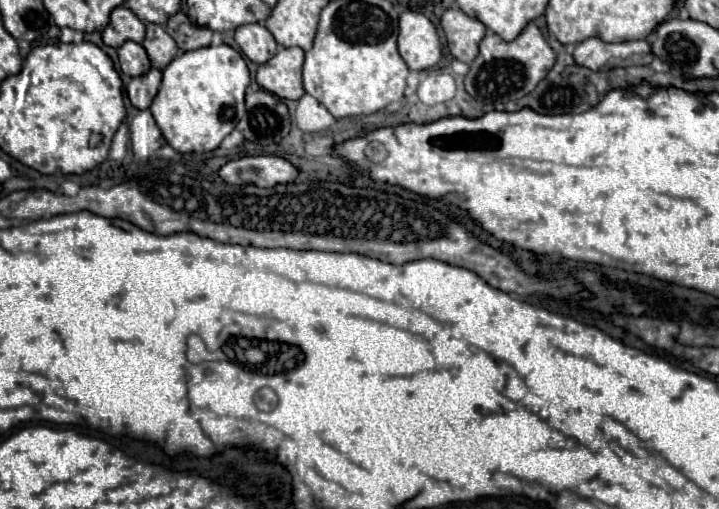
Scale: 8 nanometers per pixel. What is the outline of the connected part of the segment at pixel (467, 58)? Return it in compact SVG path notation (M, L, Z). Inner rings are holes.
M460 9L444 11L440 21L448 39L450 53L462 63L472 63L478 55L478 45L486 33L486 27Z

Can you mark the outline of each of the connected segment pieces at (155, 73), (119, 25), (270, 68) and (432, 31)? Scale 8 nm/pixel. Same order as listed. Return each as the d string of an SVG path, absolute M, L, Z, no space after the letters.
M150 69L146 75L134 77L126 87L130 103L138 109L148 109L160 89L160 83L162 83L162 73L158 69Z
M116 7L110 15L110 23L102 29L102 39L110 47L120 47L124 41L144 41L144 23L128 9Z
M300 47L280 49L270 61L258 67L256 81L280 99L300 99L304 95L302 65L304 51Z
M416 11L402 13L398 51L412 71L424 71L434 67L440 61L442 51L440 51L438 33L432 21Z

